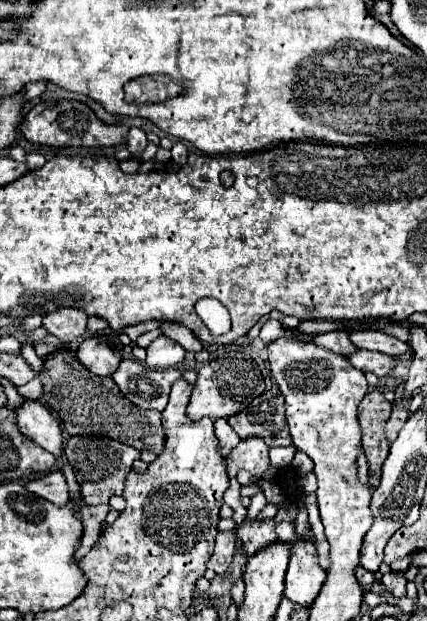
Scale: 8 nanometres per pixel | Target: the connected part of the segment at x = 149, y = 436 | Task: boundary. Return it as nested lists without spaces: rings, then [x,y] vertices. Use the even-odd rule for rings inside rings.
[[[57,352],[45,358],[43,370],[39,374],[43,380],[43,388],[47,390],[41,400],[47,408],[51,408],[63,424],[63,430],[71,436],[75,434],[97,434],[107,436],[137,450],[151,450],[157,456],[165,446],[165,432],[161,426],[161,414],[155,410],[143,410],[133,406],[117,388],[111,378],[97,378],[89,374],[79,364],[73,352]]]

